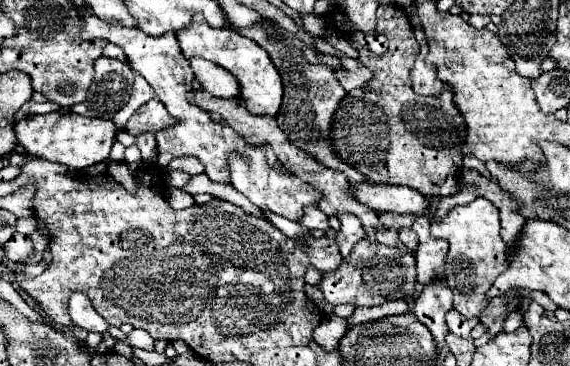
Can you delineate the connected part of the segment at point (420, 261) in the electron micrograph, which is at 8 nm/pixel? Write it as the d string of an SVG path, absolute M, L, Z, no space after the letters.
M418 217L412 229L418 233L418 249L416 249L418 283L426 285L432 283L434 279L444 281L444 259L448 253L448 241L434 239L430 235L428 217Z

